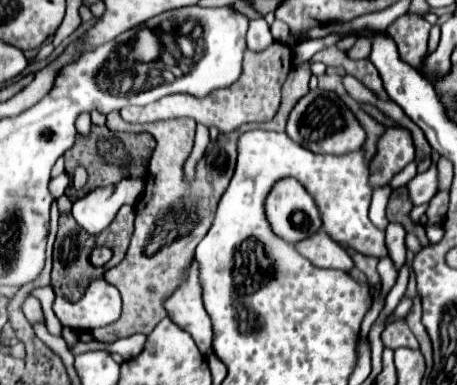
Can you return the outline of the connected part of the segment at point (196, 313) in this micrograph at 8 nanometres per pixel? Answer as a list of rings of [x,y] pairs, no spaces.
[[[196,260],[188,270],[188,278],[184,284],[164,302],[168,316],[180,328],[194,336],[198,350],[204,356],[212,354],[212,320],[202,304],[202,290],[196,276]]]

